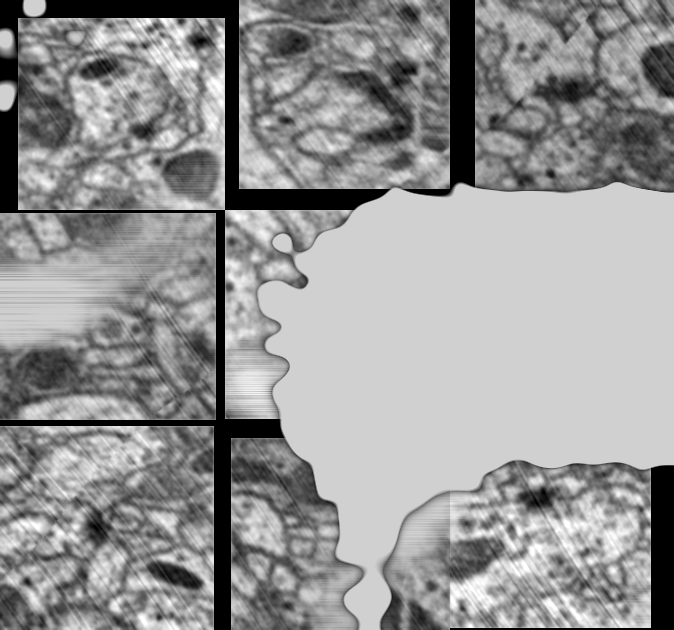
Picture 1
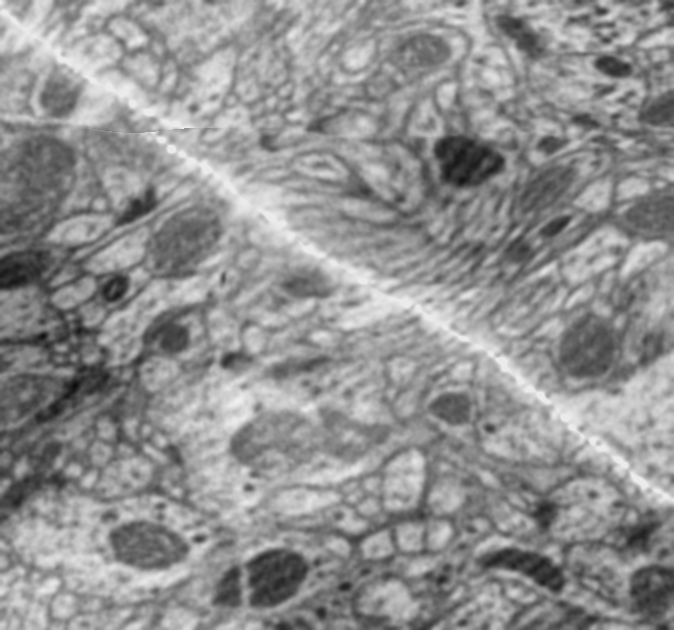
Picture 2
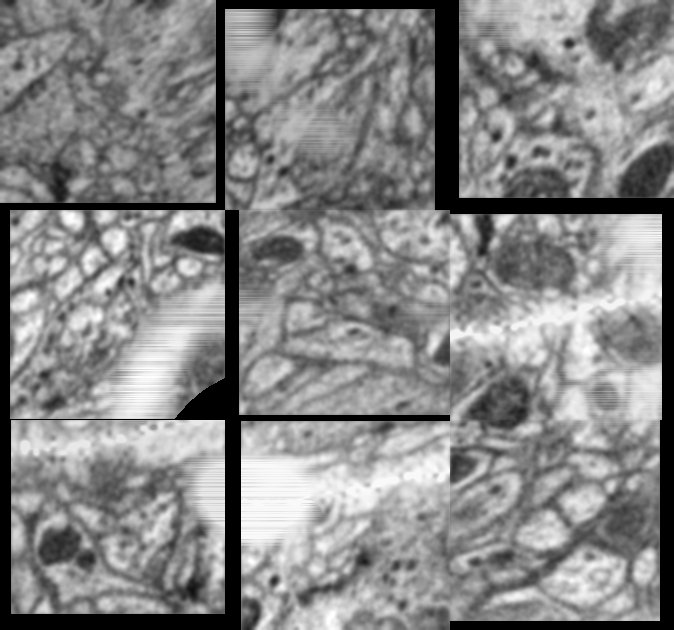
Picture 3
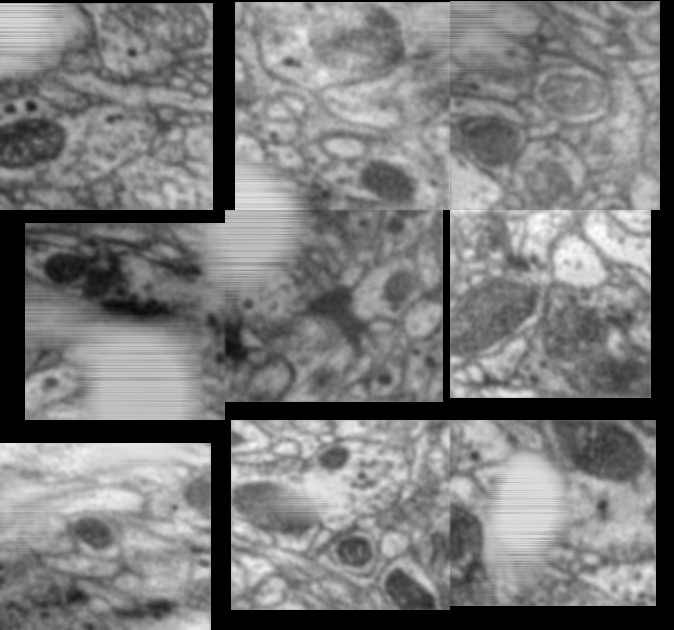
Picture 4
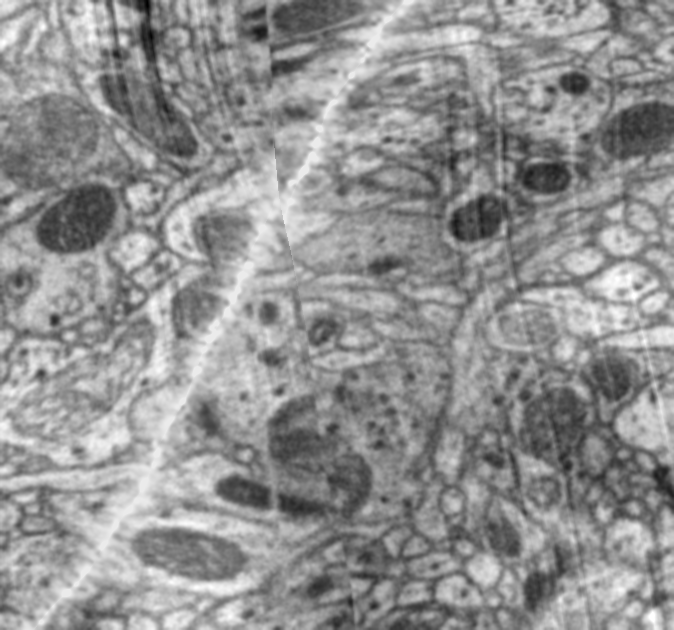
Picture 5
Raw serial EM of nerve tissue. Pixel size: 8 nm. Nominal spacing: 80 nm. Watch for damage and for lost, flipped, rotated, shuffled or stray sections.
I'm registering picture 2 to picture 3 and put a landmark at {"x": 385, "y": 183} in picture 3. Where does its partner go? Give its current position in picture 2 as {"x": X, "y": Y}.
{"x": 34, "y": 460}

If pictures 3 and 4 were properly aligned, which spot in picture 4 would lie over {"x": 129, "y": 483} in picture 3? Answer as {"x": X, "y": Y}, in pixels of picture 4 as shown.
{"x": 531, "y": 203}

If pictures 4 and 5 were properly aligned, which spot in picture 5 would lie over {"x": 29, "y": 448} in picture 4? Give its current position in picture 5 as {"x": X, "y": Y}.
{"x": 381, "y": 237}

